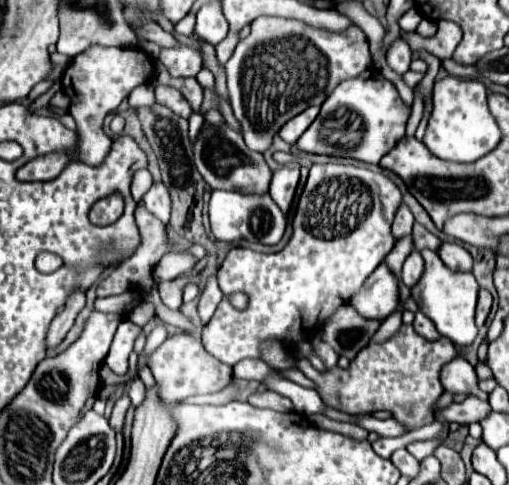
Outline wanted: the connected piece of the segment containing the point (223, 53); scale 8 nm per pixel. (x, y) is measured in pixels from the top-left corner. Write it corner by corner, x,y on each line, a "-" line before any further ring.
220,43
218,47
216,47
216,59
218,59
218,63
224,67
224,63
230,59
230,55
234,53
234,47
236,47
236,43

